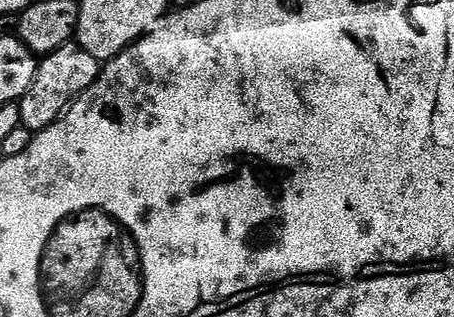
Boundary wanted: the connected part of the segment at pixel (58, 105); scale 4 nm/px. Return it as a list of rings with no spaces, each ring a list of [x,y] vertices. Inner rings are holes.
[[[77,43],[65,45],[45,54],[39,60],[32,87],[28,87],[21,101],[17,102],[21,128],[30,130],[31,134],[48,128],[73,105],[81,93],[88,91],[88,87],[96,83],[99,72],[100,62],[92,55],[88,55],[88,51],[84,51],[84,47],[80,47]]]

